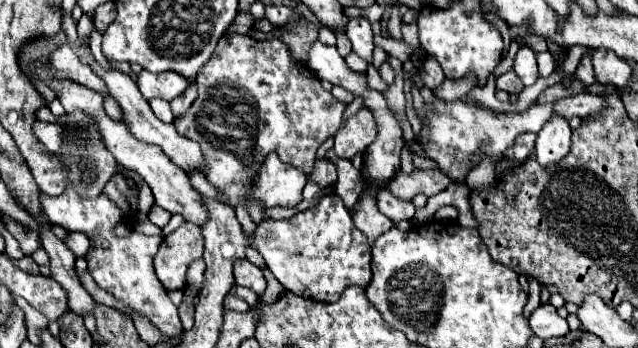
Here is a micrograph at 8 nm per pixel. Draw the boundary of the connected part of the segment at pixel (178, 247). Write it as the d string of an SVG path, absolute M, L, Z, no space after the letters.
M181 223L167 235L155 255L155 273L167 289L183 289L191 261L203 255L203 235L193 223Z

